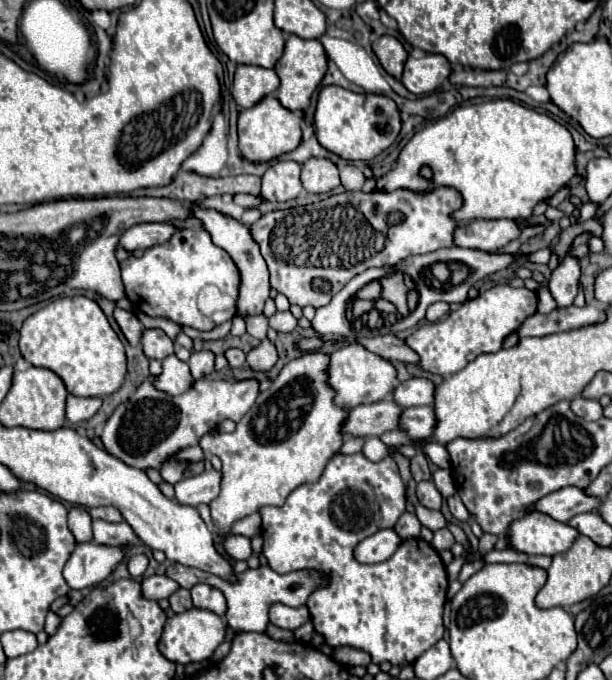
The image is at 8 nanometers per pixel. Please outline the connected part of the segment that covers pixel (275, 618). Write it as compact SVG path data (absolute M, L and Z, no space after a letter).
M274 604L270 608L270 622L284 630L296 630L298 626L306 624L308 620L310 620L310 614L308 614L306 606L290 608L286 604Z

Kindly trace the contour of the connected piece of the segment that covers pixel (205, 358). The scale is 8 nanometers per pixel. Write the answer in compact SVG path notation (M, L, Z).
M206 350L192 352L188 366L190 366L192 378L194 380L200 380L200 378L212 374L212 370L214 370L214 354L212 352L206 352Z

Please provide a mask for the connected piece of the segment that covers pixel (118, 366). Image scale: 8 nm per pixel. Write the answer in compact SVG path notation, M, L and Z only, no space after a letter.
M86 296L56 298L28 316L20 328L20 352L30 364L56 372L74 396L112 394L126 376L124 346L102 308Z

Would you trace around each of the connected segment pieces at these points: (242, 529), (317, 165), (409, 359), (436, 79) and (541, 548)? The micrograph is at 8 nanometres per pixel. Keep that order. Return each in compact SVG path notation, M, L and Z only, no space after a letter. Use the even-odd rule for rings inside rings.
M256 512L242 520L238 520L232 528L230 528L230 535L244 535L248 538L251 538L254 535L259 534L261 531L261 516Z
M310 158L302 164L302 184L310 194L330 192L340 186L336 164L328 158Z
M394 334L386 336L374 336L374 338L358 338L360 344L364 344L368 350L392 360L392 362L406 362L406 364L416 364L420 362L420 356L406 346L404 340L396 338Z
M426 54L422 58L408 56L404 64L402 84L412 94L428 94L442 86L442 82L450 76L450 64L442 54Z
M530 512L522 520L512 522L508 540L520 552L556 556L566 552L578 534L580 532L566 522L556 522L544 512Z

